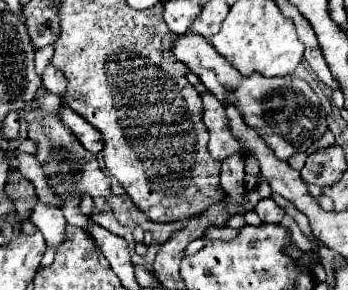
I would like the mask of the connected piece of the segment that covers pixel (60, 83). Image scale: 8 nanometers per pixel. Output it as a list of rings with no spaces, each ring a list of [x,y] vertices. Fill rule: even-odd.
[[[48,64],[48,68],[46,68],[44,74],[42,74],[42,86],[44,86],[48,92],[60,96],[62,104],[66,104],[66,102],[64,102],[64,94],[66,94],[66,76],[64,76],[62,70],[58,70],[56,66]]]

